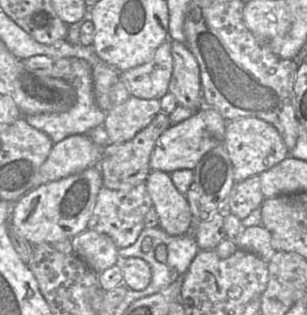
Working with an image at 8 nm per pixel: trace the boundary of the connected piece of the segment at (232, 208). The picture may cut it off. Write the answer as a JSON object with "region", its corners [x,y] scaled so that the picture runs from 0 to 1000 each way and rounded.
{"region":[[[827,556],[795,575],[765,581],[733,644],[733,660],[775,695],[792,698],[821,670],[847,660],[860,632],[847,562]]]}

